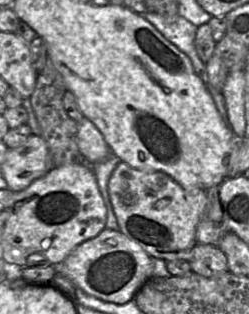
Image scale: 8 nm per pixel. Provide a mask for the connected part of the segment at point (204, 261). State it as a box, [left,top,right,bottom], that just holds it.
[188,243,229,277]

